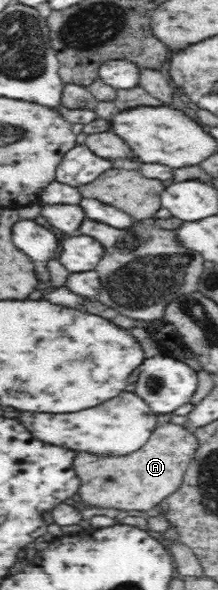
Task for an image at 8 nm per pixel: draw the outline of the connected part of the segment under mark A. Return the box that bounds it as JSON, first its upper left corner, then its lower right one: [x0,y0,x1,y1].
[72,414,198,512]

